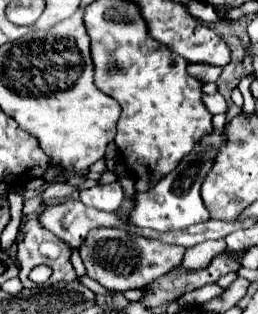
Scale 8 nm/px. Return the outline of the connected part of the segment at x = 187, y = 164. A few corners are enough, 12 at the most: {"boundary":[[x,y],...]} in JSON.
{"boundary":[[226,116],[156,186],[130,224],[158,232],[208,220],[200,186],[226,142]]}

